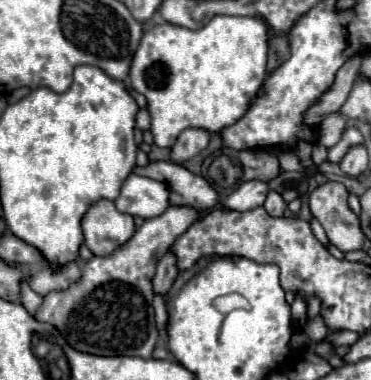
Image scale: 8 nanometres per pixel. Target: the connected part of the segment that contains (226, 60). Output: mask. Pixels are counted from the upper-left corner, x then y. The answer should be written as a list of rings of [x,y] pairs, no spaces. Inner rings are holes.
[[[213,16],[203,28],[187,30],[175,24],[159,24],[145,32],[129,72],[129,84],[133,90],[147,98],[147,110],[151,116],[151,134],[159,148],[171,148],[177,136],[187,128],[201,128],[211,134],[221,132],[229,124],[235,124],[249,108],[249,100],[257,96],[267,66],[267,26],[259,18],[251,16]]]

